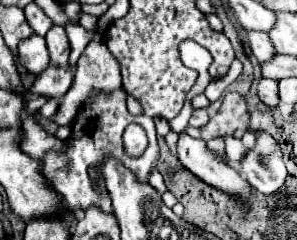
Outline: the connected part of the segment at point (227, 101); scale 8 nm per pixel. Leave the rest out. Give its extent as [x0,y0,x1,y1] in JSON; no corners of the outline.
[185,93,251,141]

